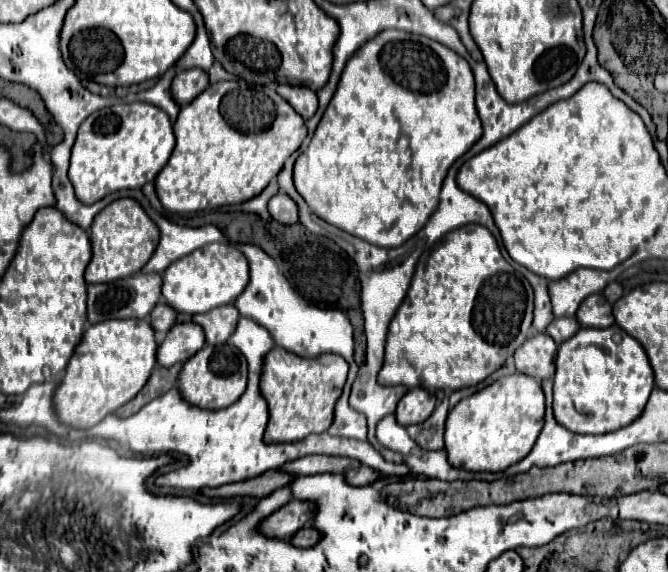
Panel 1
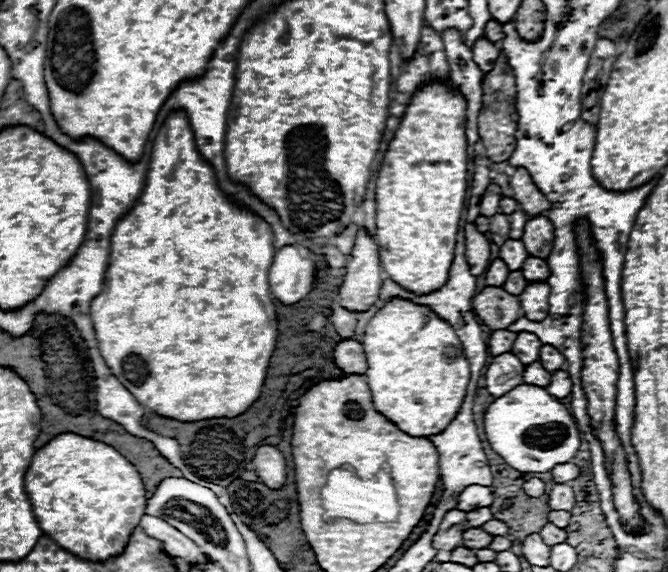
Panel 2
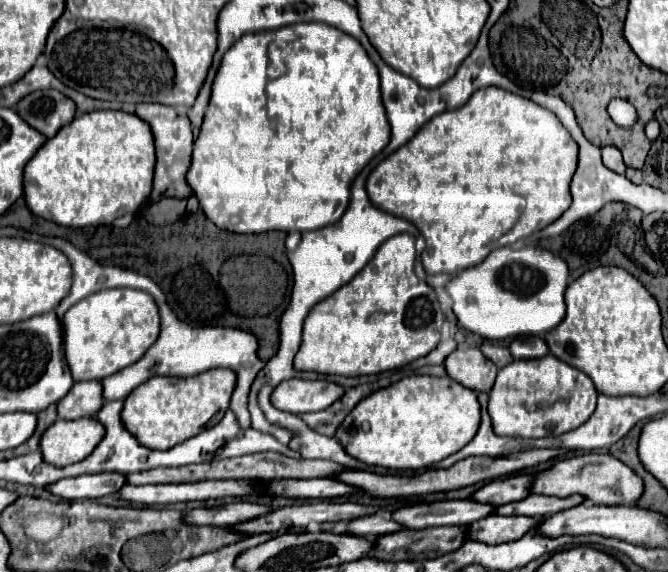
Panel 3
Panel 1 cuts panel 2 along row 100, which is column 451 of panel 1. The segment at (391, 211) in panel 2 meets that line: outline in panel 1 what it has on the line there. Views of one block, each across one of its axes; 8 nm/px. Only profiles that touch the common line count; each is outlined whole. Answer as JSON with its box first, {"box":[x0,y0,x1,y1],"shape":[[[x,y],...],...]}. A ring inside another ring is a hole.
{"box":[444,374,544,472],"shape":[[[526,374],[502,376],[490,386],[460,400],[446,418],[444,450],[448,462],[472,472],[502,472],[520,462],[544,426],[544,392],[540,380]]]}

